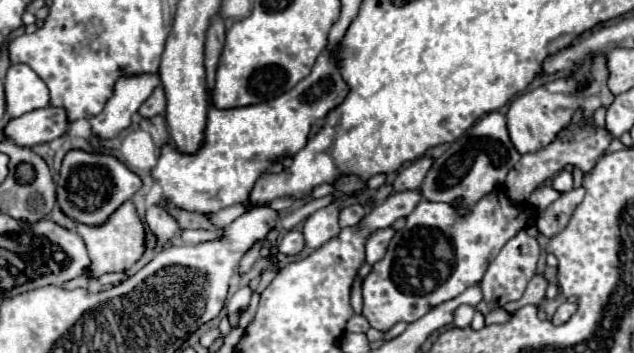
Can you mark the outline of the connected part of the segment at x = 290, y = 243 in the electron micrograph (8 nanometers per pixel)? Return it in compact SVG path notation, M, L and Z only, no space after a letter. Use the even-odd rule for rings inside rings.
M289 230L289 232L283 236L281 244L279 244L279 252L281 252L281 254L295 256L295 254L299 254L299 252L303 250L303 246L305 246L303 234L301 234L299 230Z

